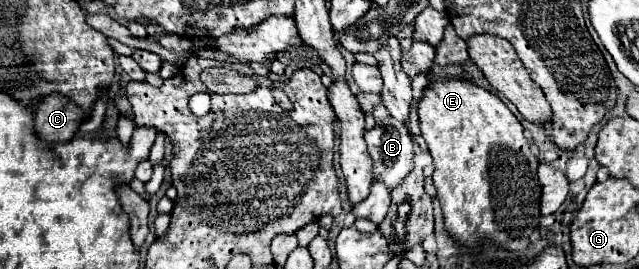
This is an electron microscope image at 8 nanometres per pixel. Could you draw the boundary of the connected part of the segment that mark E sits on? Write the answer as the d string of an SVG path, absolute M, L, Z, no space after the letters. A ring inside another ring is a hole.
M429 78L423 96L417 102L417 114L421 134L429 144L429 152L435 162L433 182L437 188L437 200L443 206L445 228L453 240L475 246L483 238L501 242L507 250L525 252L529 248L531 232L539 226L539 198L541 186L537 180L539 160L531 150L531 144L523 136L523 126L515 114L493 92L471 84L463 78Z

